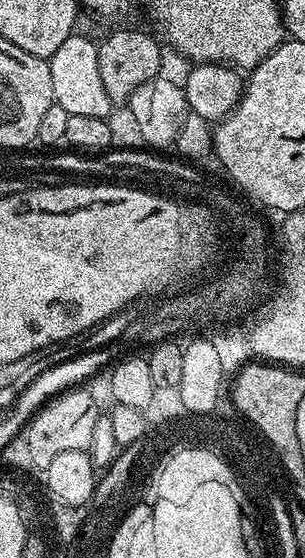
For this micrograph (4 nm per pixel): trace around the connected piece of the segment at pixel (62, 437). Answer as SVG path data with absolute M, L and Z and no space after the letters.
M74 387L60 395L49 398L27 422L24 430L25 445L30 466L44 471L63 451L75 451L76 449L88 450L92 443L95 421L99 418L97 401L85 390L85 387Z

